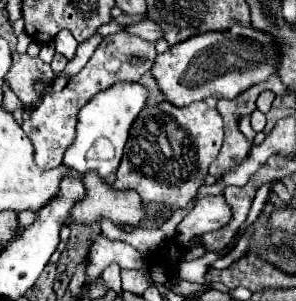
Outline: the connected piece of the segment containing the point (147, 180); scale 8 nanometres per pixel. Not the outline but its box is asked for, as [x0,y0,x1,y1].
[115,102,223,210]

